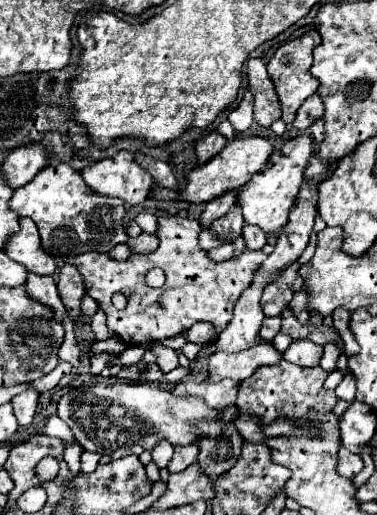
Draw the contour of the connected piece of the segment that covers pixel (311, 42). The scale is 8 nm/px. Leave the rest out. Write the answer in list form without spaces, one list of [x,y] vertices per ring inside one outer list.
[[[311,29],[311,31],[307,31],[305,35],[301,35],[301,37],[293,39],[293,41],[289,41],[289,43],[285,43],[285,45],[281,45],[281,47],[273,53],[273,59],[267,63],[267,73],[269,73],[269,77],[271,77],[273,85],[275,85],[277,95],[279,95],[281,113],[283,113],[281,119],[283,119],[285,123],[293,123],[295,113],[297,113],[297,109],[301,107],[301,103],[303,103],[309,95],[313,95],[313,93],[317,91],[317,87],[319,87],[317,79],[309,73],[309,69],[311,69],[311,65],[313,65],[313,55],[311,55],[311,53],[313,53],[313,49],[315,49],[319,43],[321,43],[319,33],[317,33],[315,29]]]

